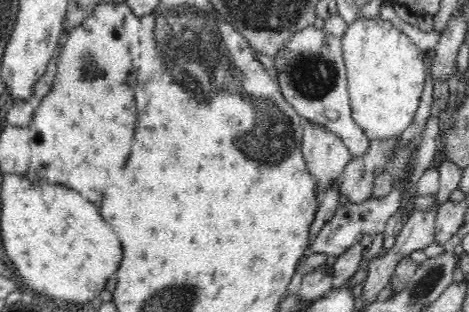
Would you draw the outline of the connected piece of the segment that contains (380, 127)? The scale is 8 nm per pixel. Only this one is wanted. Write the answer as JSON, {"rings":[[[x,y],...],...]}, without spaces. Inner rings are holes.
{"rings":[[[377,17],[359,18],[341,38],[352,115],[370,138],[400,135],[414,120],[426,83],[426,53],[420,51],[408,35]]]}

